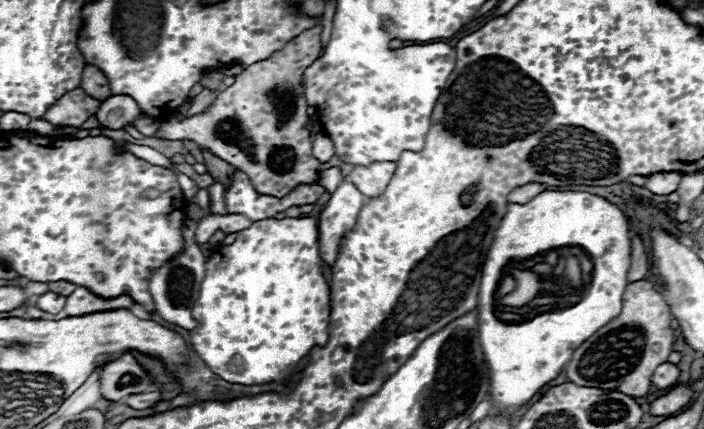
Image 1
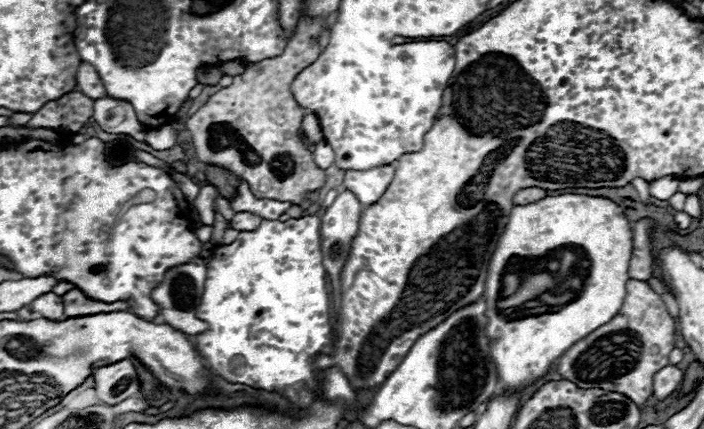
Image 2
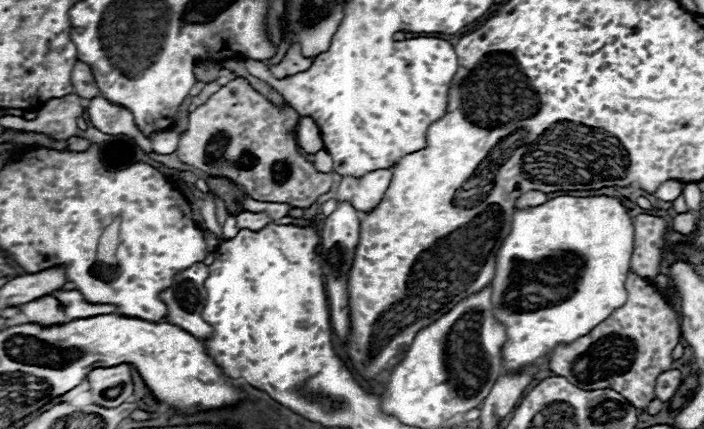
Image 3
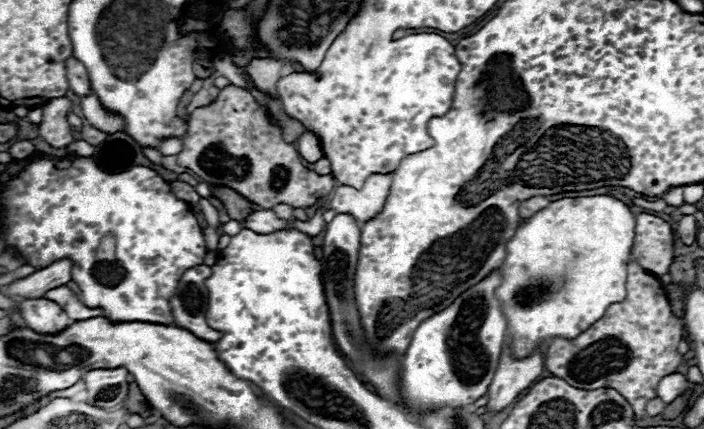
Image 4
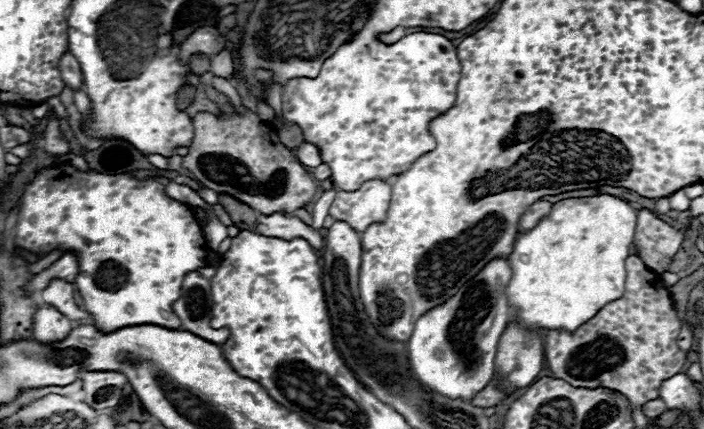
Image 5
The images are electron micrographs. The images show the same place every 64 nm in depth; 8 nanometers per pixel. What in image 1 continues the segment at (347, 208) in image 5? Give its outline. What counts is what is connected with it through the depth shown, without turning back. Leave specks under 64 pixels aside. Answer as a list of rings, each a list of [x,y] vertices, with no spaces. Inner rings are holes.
[[[372,162],[368,166],[356,166],[348,174],[348,180],[354,180],[354,184],[358,184],[358,190],[366,198],[372,198],[384,192],[394,172],[396,172],[396,162]]]

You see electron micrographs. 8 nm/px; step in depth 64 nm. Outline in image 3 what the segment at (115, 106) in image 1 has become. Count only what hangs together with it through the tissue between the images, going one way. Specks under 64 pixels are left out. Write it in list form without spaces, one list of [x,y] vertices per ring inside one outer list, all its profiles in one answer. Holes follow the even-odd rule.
[[[96,96],[88,102],[88,118],[90,118],[90,124],[96,126],[100,132],[104,132],[104,134],[126,134],[132,140],[136,140],[136,144],[142,150],[152,152],[150,140],[138,130],[138,126],[134,124],[134,116],[128,108],[116,106],[116,104],[108,102],[106,98]]]

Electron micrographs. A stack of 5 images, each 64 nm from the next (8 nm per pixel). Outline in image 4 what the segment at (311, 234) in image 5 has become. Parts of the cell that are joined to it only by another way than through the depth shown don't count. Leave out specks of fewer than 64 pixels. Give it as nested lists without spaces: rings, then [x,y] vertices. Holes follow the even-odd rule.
[[[270,210],[252,212],[252,214],[248,214],[240,224],[242,224],[244,228],[250,228],[250,230],[258,232],[258,234],[266,234],[266,232],[282,230],[282,228],[292,228],[292,226],[288,226],[284,220],[276,218],[274,212],[270,212]]]

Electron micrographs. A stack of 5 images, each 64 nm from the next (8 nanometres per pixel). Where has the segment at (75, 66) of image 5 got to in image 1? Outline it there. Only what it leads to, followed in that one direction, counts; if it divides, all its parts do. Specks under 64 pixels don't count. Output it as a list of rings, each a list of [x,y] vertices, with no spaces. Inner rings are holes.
[[[86,66],[86,72],[82,74],[82,86],[80,86],[88,96],[96,98],[96,100],[106,100],[112,96],[108,78],[104,76],[102,70],[98,70],[96,66]]]

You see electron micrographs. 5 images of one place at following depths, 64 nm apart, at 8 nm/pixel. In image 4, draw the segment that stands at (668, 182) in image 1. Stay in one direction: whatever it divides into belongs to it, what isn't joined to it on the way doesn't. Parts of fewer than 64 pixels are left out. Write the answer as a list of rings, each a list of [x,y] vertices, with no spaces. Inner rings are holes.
[[[672,186],[672,188],[668,188],[660,198],[662,198],[666,204],[670,204],[670,206],[680,206],[680,204],[684,202],[682,186]]]

